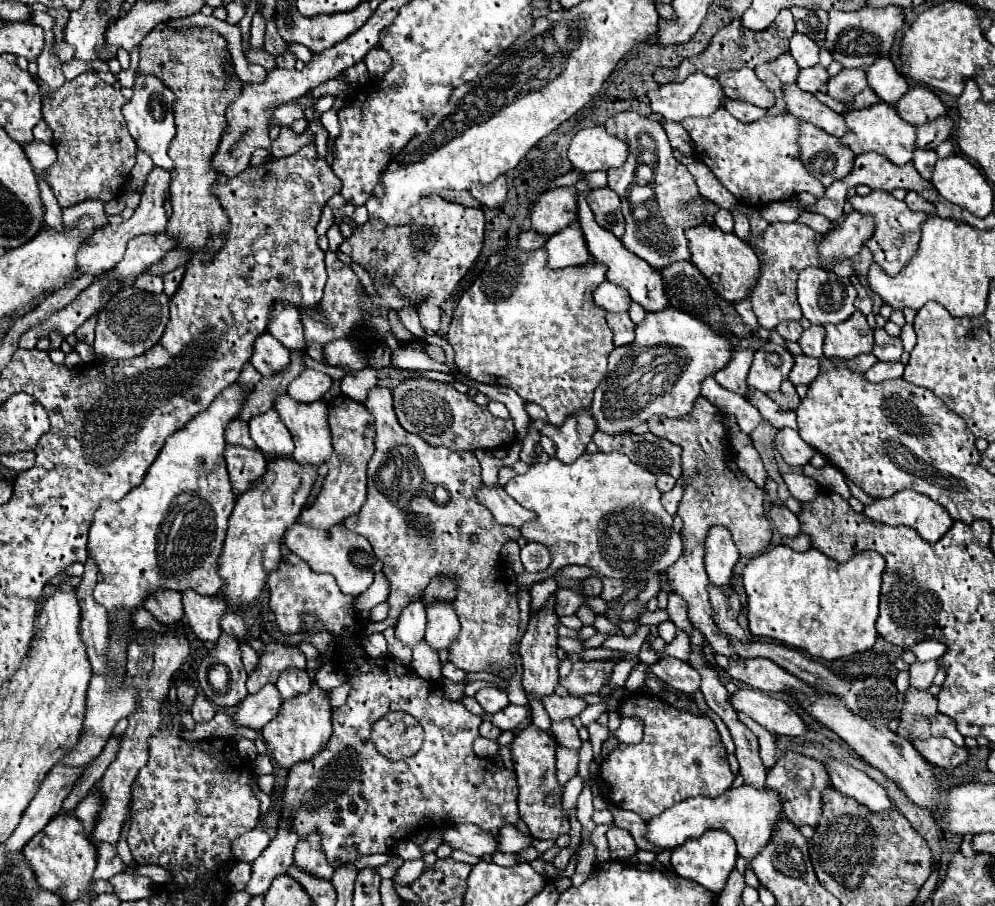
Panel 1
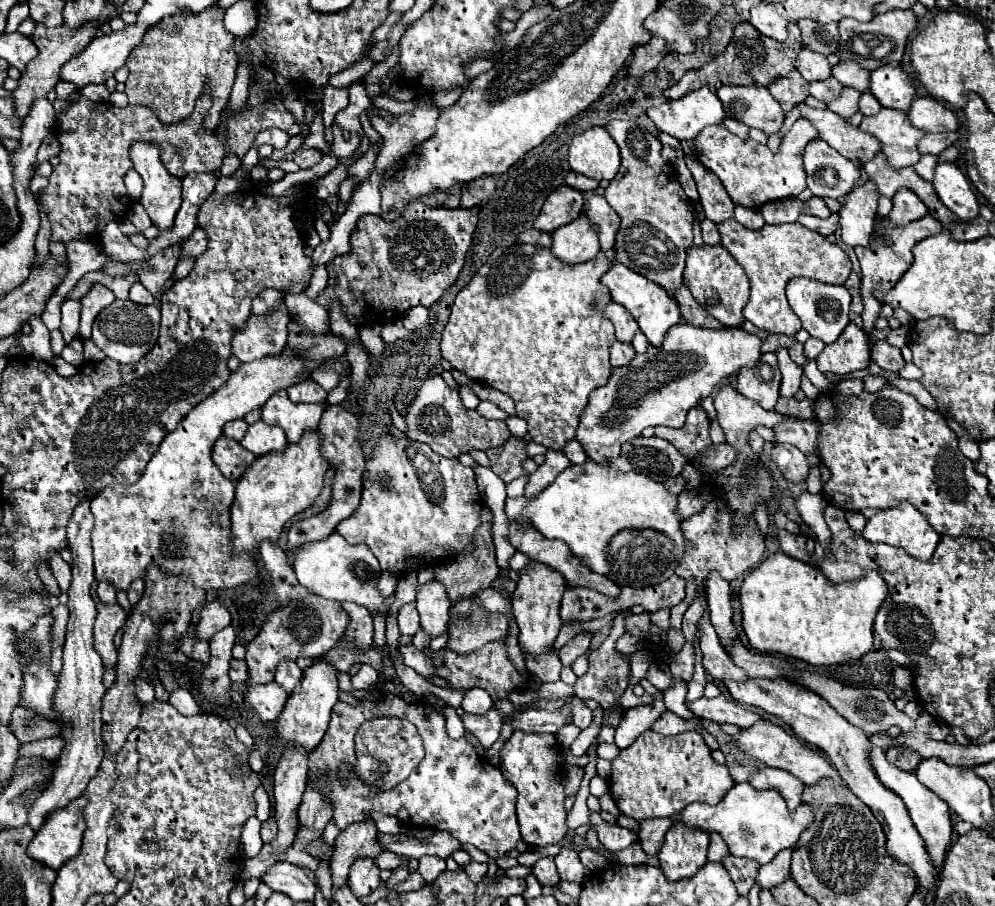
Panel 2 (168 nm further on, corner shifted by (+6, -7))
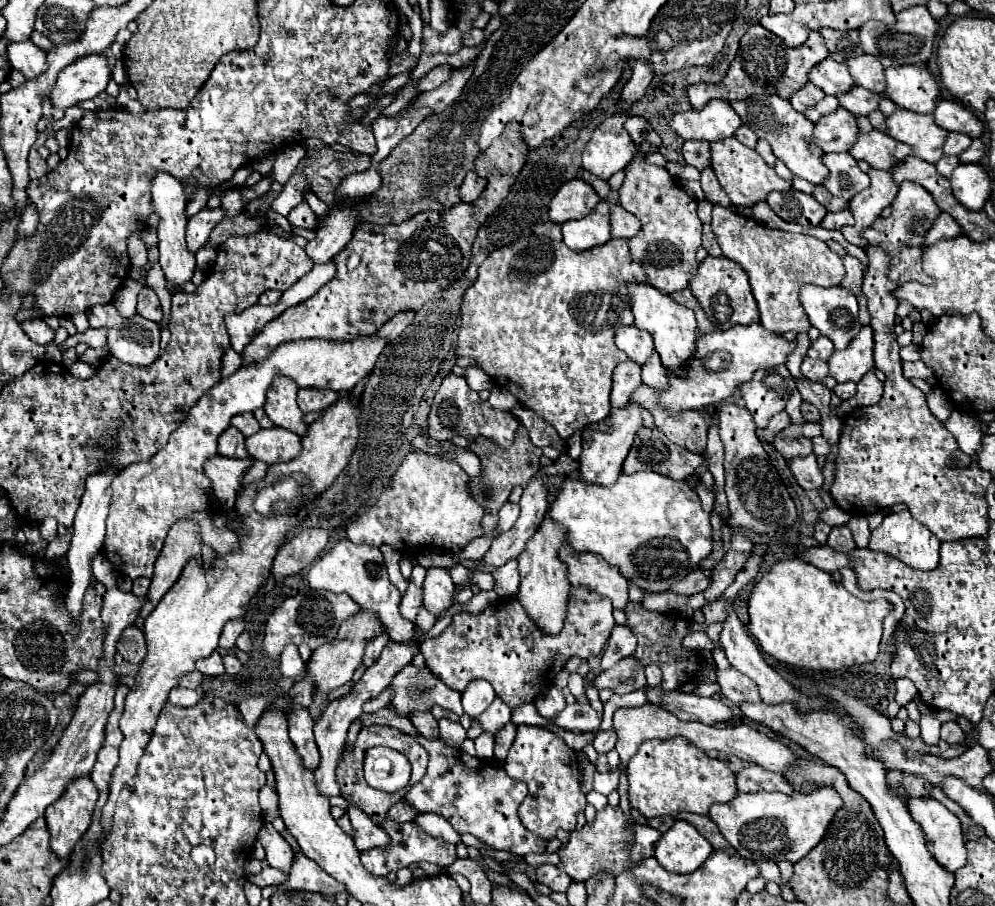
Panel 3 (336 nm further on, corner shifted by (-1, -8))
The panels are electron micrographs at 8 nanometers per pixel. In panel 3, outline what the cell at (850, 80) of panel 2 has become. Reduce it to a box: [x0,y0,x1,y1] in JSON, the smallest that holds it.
[847,54,885,94]

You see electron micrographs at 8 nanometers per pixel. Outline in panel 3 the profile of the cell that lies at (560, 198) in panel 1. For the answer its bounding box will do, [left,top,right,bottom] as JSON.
[549,178,601,224]

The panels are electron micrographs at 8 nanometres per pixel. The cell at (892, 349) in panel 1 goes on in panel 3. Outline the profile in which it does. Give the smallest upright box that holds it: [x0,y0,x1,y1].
[903,360,933,378]

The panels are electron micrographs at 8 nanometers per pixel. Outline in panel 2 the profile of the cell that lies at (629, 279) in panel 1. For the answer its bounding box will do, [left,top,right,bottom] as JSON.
[602,261,682,347]

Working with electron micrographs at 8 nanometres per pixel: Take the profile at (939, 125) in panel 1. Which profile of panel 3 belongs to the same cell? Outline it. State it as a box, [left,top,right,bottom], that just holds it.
[943,132,971,156]

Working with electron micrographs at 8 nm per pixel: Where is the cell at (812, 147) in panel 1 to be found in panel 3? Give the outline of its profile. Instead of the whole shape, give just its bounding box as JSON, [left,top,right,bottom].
[821,152,869,202]

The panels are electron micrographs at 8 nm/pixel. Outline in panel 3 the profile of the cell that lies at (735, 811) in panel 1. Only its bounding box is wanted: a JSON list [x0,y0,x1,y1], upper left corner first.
[709,786,841,864]

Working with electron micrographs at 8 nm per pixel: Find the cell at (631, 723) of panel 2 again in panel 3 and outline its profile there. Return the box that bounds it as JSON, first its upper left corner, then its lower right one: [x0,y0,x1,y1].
[625,602,699,692]

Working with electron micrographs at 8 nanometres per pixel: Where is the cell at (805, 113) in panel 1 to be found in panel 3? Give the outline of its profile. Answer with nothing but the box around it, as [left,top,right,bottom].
[849,130,913,170]

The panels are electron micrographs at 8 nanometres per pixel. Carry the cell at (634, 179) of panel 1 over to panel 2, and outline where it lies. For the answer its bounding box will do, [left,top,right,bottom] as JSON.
[604,121,692,291]

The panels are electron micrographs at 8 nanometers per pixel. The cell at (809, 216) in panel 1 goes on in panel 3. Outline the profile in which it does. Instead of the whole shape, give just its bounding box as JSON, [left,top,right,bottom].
[821,208,853,230]

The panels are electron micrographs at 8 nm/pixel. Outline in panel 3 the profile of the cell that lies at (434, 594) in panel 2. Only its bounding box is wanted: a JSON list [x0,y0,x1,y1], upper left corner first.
[423,568,455,618]

